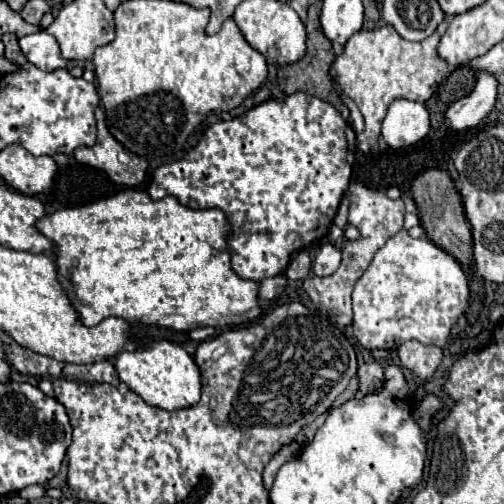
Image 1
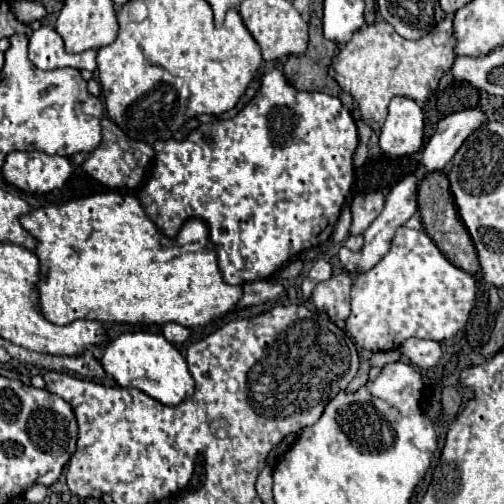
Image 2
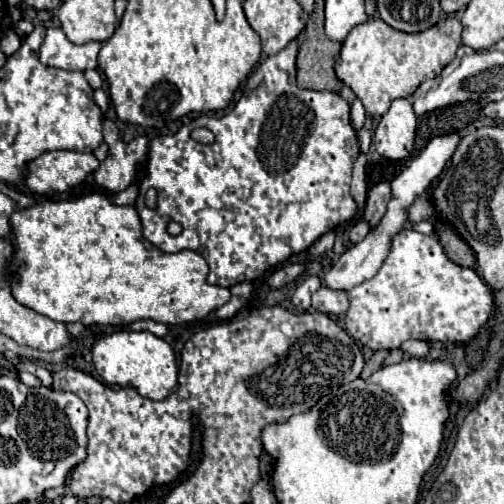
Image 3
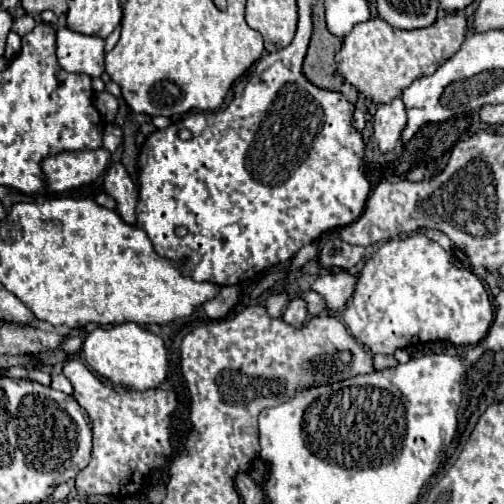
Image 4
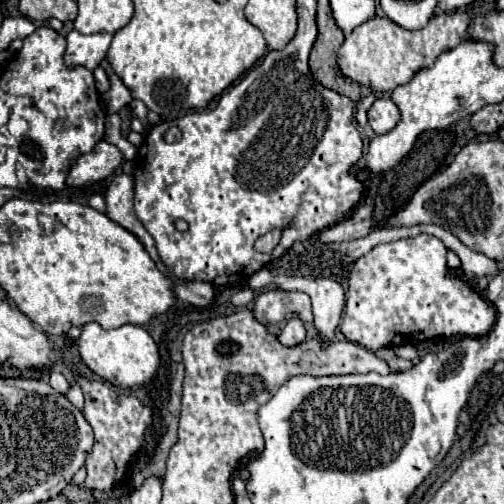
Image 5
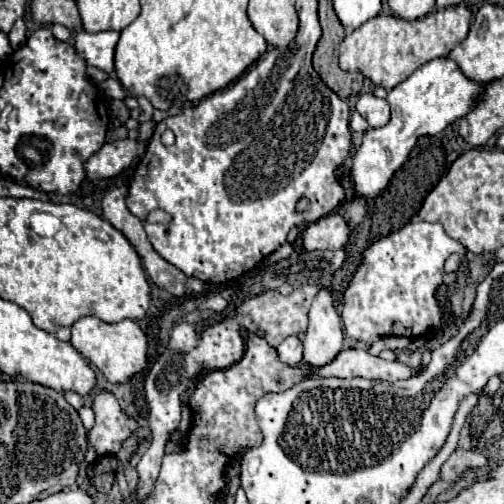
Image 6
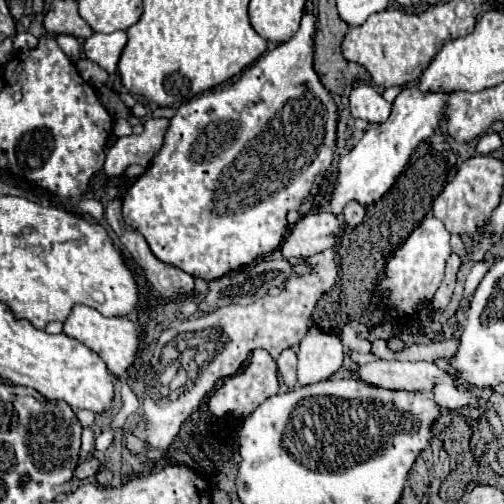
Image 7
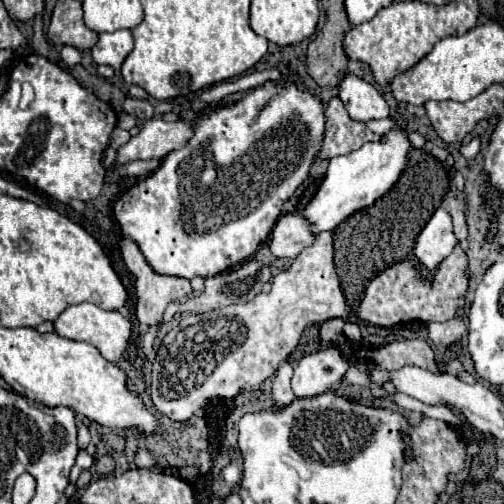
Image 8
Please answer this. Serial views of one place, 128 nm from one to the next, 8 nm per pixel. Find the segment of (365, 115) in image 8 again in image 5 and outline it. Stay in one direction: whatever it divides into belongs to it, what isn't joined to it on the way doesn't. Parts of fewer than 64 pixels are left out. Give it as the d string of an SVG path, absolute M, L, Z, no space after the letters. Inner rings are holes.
M382 96L376 98L376 102L368 110L368 124L376 134L384 134L392 130L398 120L400 120L398 108L390 98L382 98Z

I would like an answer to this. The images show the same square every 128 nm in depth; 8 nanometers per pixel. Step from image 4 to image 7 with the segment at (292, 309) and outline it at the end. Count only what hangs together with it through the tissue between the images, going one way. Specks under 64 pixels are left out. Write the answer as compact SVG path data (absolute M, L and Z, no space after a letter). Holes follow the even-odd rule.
M284 350L278 358L278 372L280 372L280 378L282 378L282 384L292 390L296 388L296 354L294 350Z

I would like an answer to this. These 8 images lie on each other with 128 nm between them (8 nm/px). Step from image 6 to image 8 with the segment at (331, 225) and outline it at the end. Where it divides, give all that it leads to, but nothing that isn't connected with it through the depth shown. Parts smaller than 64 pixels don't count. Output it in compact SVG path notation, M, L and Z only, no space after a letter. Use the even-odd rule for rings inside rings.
M284 214L274 226L268 246L278 258L296 258L312 242L314 234L310 232L308 222L300 214Z

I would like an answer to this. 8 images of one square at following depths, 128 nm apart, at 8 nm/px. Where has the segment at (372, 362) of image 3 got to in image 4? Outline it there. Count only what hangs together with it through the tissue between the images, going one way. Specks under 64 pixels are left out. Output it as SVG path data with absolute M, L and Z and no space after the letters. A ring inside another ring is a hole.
M376 354L374 356L374 368L376 370L384 370L384 368L394 368L398 364L398 360L394 356L388 354Z

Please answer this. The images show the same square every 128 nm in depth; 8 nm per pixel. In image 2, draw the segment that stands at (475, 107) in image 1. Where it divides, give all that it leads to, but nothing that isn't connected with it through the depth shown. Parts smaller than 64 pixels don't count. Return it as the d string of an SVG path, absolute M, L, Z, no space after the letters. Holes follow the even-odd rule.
M478 108L454 112L446 118L442 118L436 126L434 136L422 150L422 160L420 160L420 168L424 170L422 174L440 172L452 160L452 156L462 146L462 142L476 128L480 128L480 124L484 120L486 120L486 116Z

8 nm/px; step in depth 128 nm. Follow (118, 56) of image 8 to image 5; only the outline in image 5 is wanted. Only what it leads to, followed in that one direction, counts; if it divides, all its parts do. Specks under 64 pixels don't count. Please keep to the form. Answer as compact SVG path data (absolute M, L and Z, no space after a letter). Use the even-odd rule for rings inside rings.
M70 30L66 36L66 66L84 66L88 70L96 70L102 62L102 58L108 52L108 46L112 42L112 34L98 32L98 34L80 34L76 30Z

